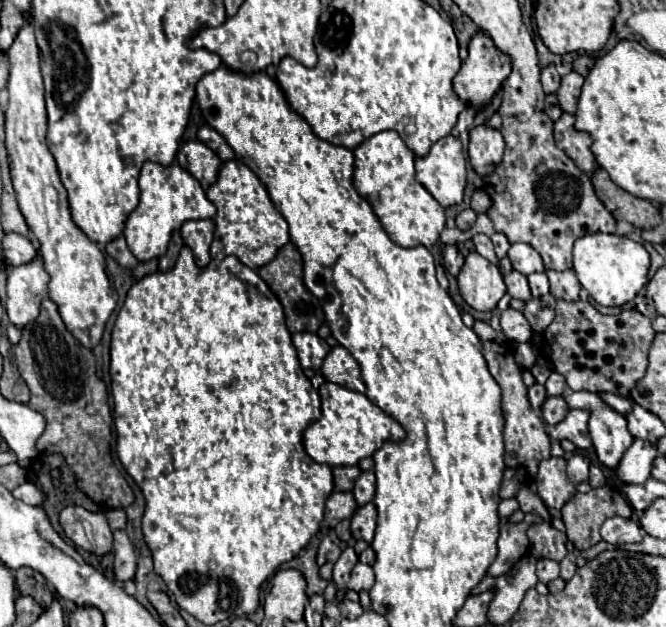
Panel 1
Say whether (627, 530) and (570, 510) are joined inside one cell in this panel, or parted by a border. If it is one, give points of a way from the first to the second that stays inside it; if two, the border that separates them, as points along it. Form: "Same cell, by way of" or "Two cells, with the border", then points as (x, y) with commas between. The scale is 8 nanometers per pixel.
Two cells, with the border (603, 540), (600, 535), (600, 529), (606, 519), (616, 515), (630, 518)

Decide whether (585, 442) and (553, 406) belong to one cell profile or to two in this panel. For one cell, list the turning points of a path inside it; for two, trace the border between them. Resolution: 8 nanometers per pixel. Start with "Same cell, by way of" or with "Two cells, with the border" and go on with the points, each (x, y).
Two cells, with the border (550, 428), (560, 423), (560, 421), (562, 421), (562, 419), (564, 419), (564, 417), (566, 417), (566, 415), (570, 412), (570, 409)

